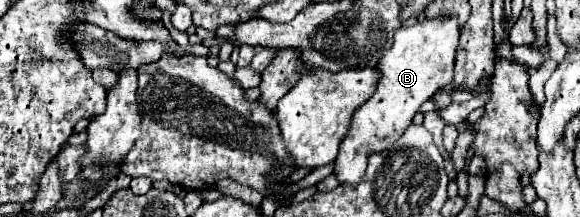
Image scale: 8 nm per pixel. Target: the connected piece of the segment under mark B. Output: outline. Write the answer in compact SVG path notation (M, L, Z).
M456 18L422 20L410 28L400 28L394 34L394 44L378 62L380 80L374 94L352 114L350 128L340 142L340 154L334 160L334 176L340 186L356 186L368 166L368 156L388 150L412 124L420 106L438 92L440 86L450 84L454 76L454 56L458 48Z

